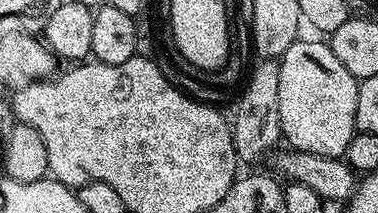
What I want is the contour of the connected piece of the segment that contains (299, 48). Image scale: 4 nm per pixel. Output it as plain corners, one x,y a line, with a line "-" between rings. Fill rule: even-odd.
299,38
298,42
282,54
278,63
280,69
280,125
282,139
293,150
304,153
316,153
320,157
337,159
345,156
348,145
356,133
356,97
358,96
359,80
354,78
344,65
340,65
340,57
332,53
329,42
317,43
314,39

